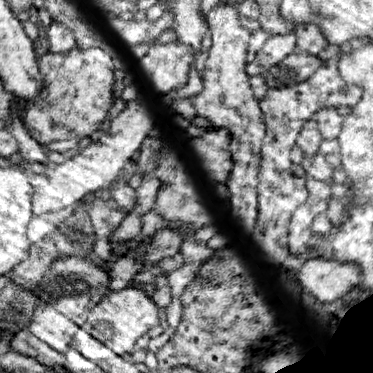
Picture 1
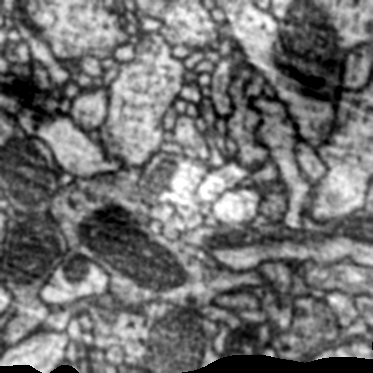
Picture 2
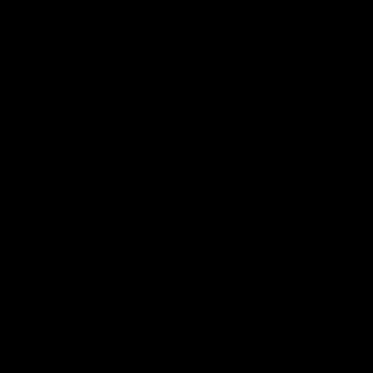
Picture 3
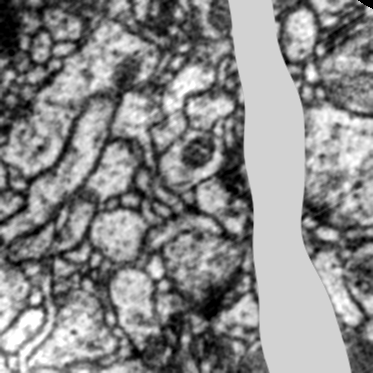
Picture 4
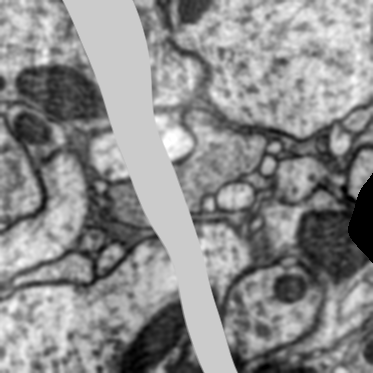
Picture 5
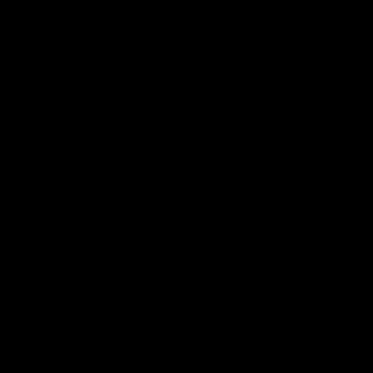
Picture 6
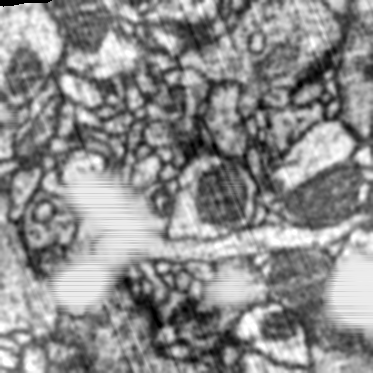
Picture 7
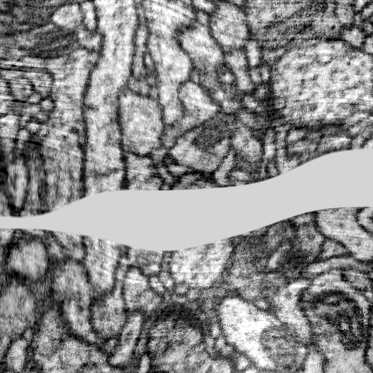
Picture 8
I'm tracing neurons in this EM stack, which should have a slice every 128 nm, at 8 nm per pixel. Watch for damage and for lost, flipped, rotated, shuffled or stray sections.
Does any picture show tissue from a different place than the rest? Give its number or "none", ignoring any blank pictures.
5

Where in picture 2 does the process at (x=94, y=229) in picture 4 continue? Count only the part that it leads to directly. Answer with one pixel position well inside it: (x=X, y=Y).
(x=145, y=89)

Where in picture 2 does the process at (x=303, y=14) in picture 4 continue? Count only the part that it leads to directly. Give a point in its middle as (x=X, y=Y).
(x=88, y=108)

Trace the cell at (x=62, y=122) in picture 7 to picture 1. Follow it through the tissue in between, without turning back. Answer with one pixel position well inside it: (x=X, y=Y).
(x=294, y=69)

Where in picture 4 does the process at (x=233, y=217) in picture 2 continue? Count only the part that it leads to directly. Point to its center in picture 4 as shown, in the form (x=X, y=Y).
(x=115, y=173)

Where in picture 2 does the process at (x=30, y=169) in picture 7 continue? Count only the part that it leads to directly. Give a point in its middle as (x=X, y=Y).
(x=312, y=167)

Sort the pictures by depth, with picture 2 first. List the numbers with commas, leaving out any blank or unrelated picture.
2, 7, 1, 8, 4

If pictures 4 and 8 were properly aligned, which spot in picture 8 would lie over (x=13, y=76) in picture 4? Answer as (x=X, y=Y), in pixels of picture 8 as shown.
(x=11, y=119)

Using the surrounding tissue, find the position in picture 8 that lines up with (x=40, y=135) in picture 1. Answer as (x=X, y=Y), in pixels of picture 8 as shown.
(x=346, y=111)

